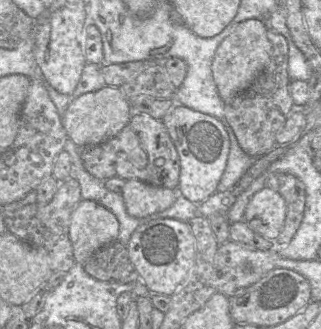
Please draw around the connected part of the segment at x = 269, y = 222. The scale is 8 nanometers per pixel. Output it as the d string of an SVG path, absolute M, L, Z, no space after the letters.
M264 187L249 200L243 221L255 233L275 240L283 229L286 211L284 198L275 190Z

